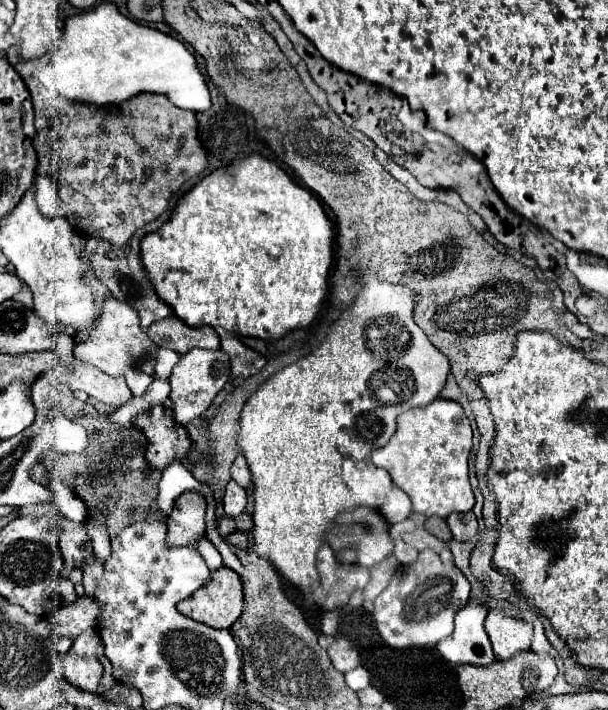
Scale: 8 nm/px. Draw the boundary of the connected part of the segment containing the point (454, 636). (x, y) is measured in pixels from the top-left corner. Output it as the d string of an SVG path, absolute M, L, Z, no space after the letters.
M469 601L455 615L455 629L447 639L437 643L437 651L453 665L489 665L495 659L489 635L483 629L483 621L489 613L485 603Z

